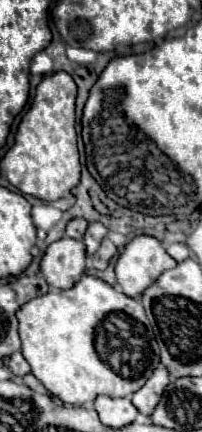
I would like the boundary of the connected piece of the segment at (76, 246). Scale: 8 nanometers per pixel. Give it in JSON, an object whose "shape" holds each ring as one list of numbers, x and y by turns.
{"shape":[[59,239,51,243,41,259,41,273,57,289,71,289,85,273,85,245,77,239]]}

